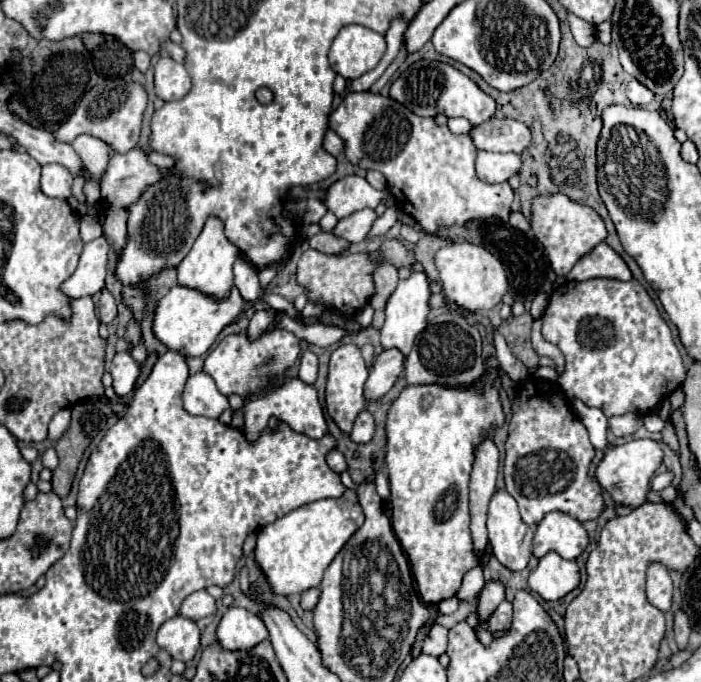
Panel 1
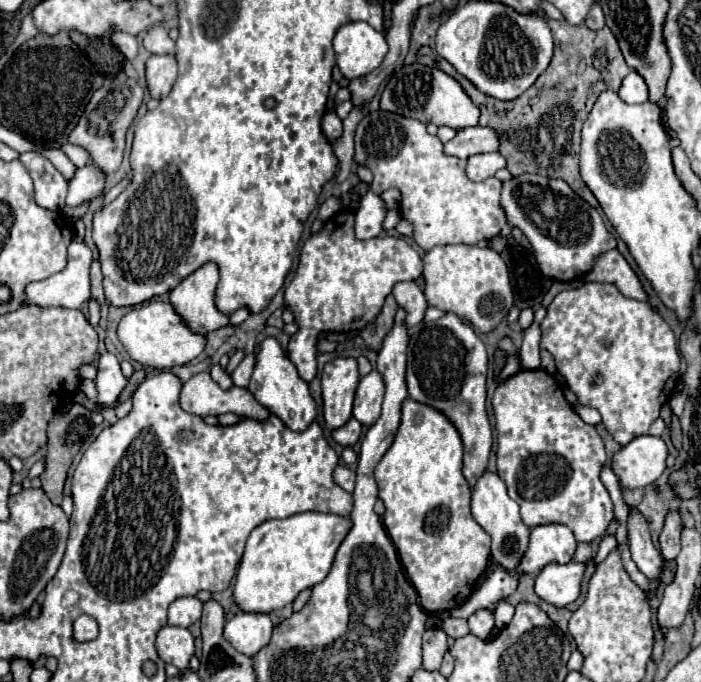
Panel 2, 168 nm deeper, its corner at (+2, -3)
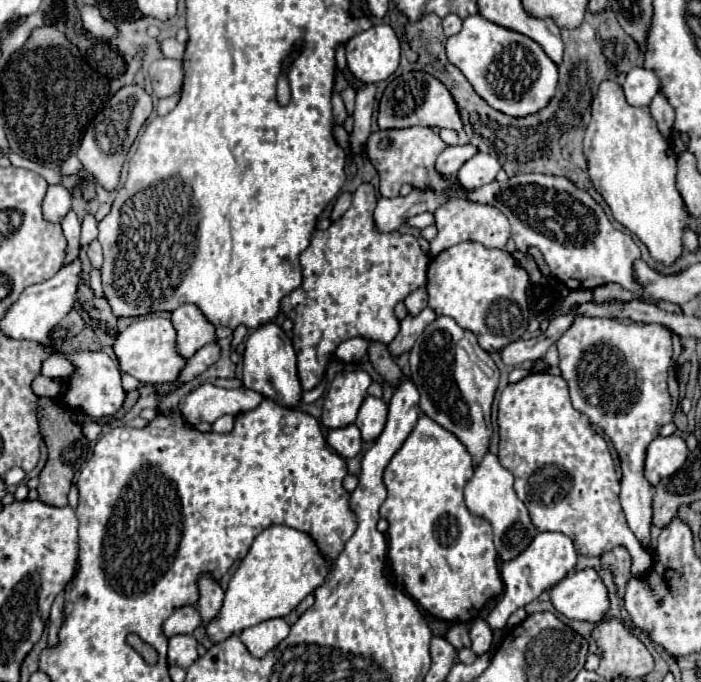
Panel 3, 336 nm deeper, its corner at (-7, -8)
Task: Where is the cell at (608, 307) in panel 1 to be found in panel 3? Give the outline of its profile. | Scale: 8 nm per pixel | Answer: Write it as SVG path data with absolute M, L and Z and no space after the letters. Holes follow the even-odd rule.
M580 317L572 323L572 327L560 337L558 353L560 363L558 369L562 379L570 387L570 399L574 409L584 413L592 425L600 427L606 437L612 441L622 467L622 491L620 501L624 515L632 533L638 537L642 547L648 547L650 527L652 527L652 485L644 477L644 457L646 447L652 439L660 435L660 427L672 421L672 403L666 385L668 367L672 361L672 337L662 325L646 325L646 323L626 323L602 317Z

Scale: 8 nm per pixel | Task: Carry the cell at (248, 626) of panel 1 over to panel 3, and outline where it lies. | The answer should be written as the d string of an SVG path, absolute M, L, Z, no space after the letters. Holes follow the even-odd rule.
M268 619L256 627L246 629L240 639L254 657L264 657L288 635L288 631L290 627L284 619Z

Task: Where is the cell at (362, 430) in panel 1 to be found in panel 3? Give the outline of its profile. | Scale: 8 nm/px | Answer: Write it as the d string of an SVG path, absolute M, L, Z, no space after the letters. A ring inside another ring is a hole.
M348 425L348 427L342 427L342 429L330 429L326 441L344 459L354 457L362 447L360 429L356 425Z

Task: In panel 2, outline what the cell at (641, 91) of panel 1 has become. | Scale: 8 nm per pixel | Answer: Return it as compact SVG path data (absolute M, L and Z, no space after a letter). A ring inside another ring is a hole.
M629 72L629 76L625 76L625 80L623 80L617 94L627 104L643 104L643 102L649 100L647 84L637 72Z

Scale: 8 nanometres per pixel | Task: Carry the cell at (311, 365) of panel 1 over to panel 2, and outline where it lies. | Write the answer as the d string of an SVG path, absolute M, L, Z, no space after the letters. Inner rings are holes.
M341 210L329 218L319 234L313 234L299 258L295 278L285 288L285 306L295 314L299 324L297 334L289 340L289 360L295 364L299 376L311 382L317 374L317 338L319 332L351 332L361 330L375 320L387 294L401 280L415 280L421 276L419 254L395 236L377 236L371 240L357 240L353 234L355 214Z

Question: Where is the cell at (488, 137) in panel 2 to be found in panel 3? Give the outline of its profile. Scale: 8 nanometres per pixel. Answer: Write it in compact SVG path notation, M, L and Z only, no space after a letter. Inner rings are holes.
M454 145L454 147L448 147L444 153L438 155L436 159L436 171L442 175L442 177L454 177L456 171L460 169L462 163L466 163L478 149L474 145Z

